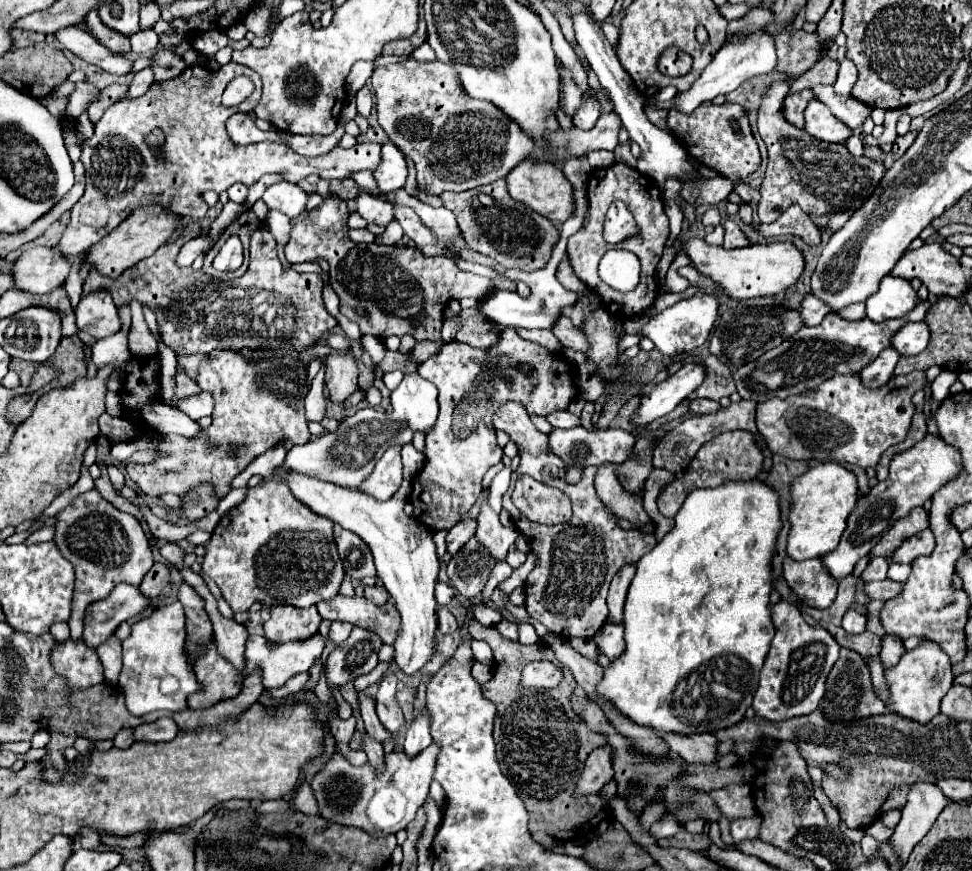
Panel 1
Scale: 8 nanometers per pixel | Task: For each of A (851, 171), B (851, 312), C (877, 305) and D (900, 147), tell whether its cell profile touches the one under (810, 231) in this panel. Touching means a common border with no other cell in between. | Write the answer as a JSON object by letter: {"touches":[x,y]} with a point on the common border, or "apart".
{"A":{"touches":[785,211]},"B":"apart","C":"apart","D":"apart"}

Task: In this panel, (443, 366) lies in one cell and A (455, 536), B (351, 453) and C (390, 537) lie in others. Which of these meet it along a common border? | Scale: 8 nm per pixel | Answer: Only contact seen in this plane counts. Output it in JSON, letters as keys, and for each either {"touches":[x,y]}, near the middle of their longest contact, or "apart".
{"A":{"touches":[455,524]},"B":{"touches":[436,398]},"C":{"touches":[425,526]}}

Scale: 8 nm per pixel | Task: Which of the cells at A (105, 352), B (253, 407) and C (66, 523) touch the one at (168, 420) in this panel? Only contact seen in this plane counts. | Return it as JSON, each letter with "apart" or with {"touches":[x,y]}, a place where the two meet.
{"A":"apart","B":{"touches":[182,435]},"C":"apart"}

